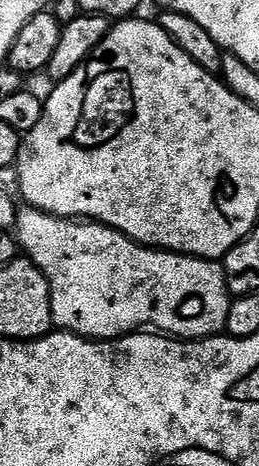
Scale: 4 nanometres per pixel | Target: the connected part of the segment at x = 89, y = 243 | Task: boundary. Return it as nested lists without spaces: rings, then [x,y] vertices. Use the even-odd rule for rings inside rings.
[[[29,207],[19,208],[16,236],[19,250],[29,257],[32,264],[42,272],[44,279],[48,279],[52,315],[54,316],[54,324],[59,330],[74,333],[78,337],[93,337],[96,341],[109,341],[116,337],[125,337],[145,330],[147,327],[153,327],[163,334],[173,335],[178,339],[213,337],[225,330],[232,294],[226,285],[225,268],[218,261],[208,261],[204,257],[188,257],[185,253],[171,253],[164,249],[151,249],[149,245],[142,245],[139,241],[126,237],[119,229],[113,229],[111,225],[100,225],[97,221],[89,219],[54,217],[50,213],[41,213],[40,210]]]

